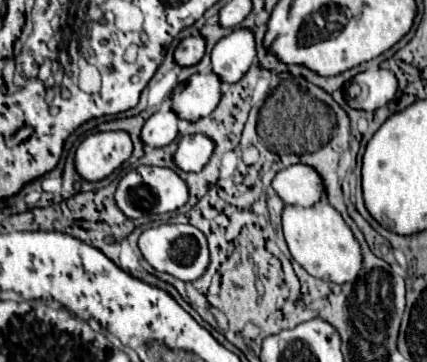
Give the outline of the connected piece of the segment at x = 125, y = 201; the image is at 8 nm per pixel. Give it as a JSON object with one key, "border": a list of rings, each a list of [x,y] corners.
{"border":[[[140,165],[126,173],[116,189],[116,205],[128,219],[142,219],[146,215],[160,215],[170,213],[182,207],[188,201],[188,187],[186,183],[166,167],[146,167]]]}

